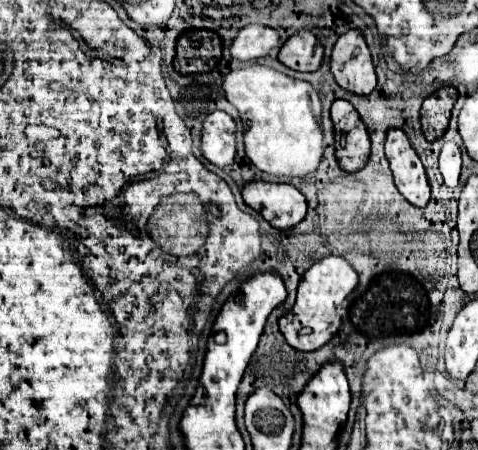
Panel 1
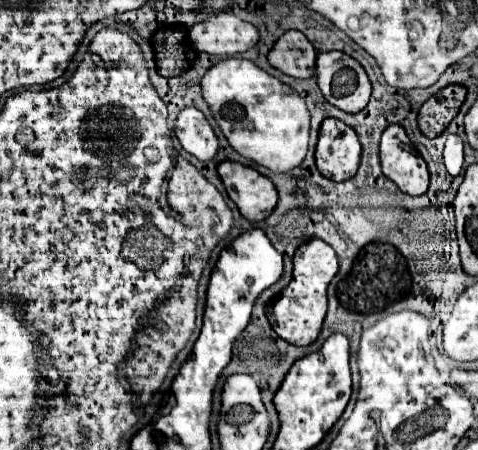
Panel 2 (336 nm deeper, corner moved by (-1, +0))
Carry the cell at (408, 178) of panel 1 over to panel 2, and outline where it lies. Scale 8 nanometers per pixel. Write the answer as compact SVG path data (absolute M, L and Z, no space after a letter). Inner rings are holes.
M392 124L384 130L380 142L382 172L402 192L422 196L428 190L428 168L424 158L414 150L404 128Z

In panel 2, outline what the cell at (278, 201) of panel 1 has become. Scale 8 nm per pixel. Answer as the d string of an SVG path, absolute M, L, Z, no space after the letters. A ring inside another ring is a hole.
M230 160L218 166L218 174L228 196L234 200L244 218L250 222L260 222L274 212L278 204L278 192L270 178L262 176L254 168Z

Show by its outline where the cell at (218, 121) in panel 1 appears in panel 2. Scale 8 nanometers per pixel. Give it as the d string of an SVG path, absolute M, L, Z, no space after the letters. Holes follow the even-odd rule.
M184 108L176 118L176 136L186 152L198 160L212 160L218 152L218 138L198 108Z

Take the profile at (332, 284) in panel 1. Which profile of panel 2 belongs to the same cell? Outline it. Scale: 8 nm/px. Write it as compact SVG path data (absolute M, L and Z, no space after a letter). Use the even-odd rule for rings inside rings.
M318 238L302 244L296 250L292 282L266 308L266 316L268 316L274 332L280 338L284 338L286 342L290 342L294 346L308 346L318 338L326 310L328 310L326 290L328 290L330 280L338 274L338 268L340 268L340 264L338 264L338 256L336 256L334 248Z

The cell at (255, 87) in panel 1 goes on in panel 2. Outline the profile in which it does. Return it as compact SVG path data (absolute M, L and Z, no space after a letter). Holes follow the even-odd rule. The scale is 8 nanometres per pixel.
M230 58L214 64L202 78L202 96L240 156L274 172L290 172L304 162L310 132L310 112L304 98L254 62Z

